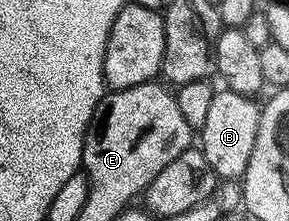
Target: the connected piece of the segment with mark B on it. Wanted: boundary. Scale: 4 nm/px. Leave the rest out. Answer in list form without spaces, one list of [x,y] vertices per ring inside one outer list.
[[[227,88],[216,90],[206,120],[198,128],[198,149],[204,153],[208,167],[217,179],[243,179],[246,164],[250,164],[250,152],[254,152],[254,140],[258,140],[261,103],[255,97],[247,98]]]

